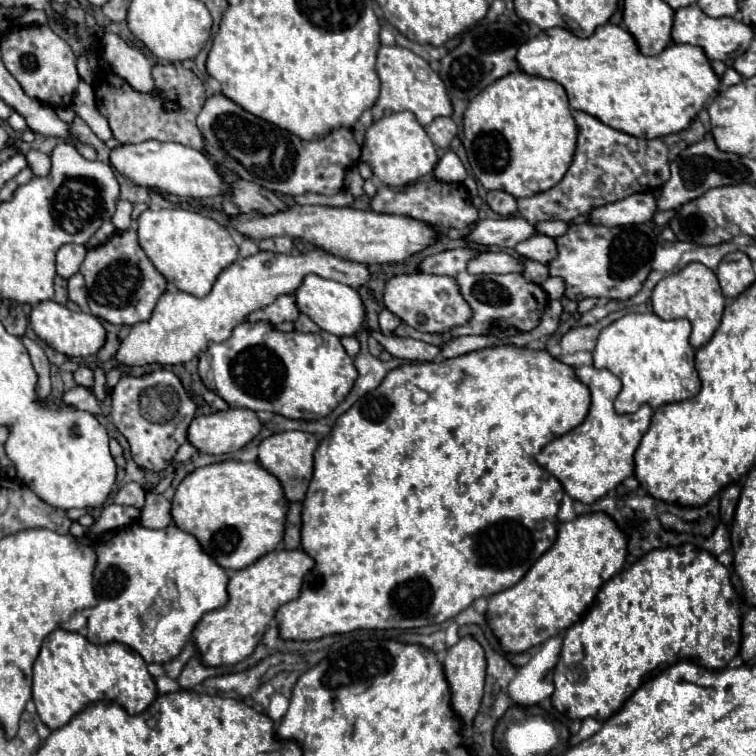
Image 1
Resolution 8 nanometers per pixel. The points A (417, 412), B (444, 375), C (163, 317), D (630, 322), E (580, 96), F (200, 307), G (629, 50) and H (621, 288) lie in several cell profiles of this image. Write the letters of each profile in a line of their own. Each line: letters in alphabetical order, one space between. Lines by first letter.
A B
C F
D
E G
H

